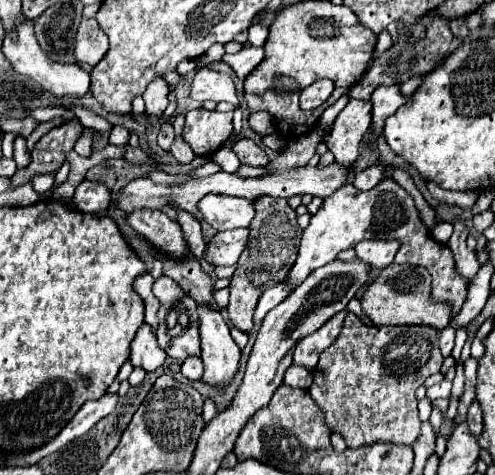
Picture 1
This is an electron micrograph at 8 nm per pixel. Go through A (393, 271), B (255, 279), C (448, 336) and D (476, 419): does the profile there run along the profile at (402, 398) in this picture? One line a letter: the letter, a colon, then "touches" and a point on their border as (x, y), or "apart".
A: touches (408, 325)
B: apart
C: touches (438, 346)
D: apart

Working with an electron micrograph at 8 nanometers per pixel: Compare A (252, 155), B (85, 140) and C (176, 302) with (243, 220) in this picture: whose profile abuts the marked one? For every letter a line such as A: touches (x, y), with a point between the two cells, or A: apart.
A: apart
B: apart
C: apart

